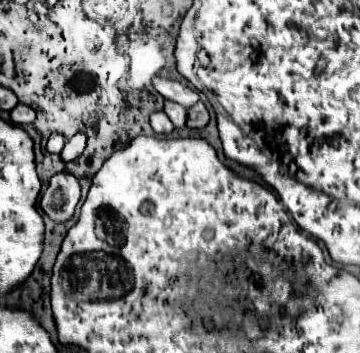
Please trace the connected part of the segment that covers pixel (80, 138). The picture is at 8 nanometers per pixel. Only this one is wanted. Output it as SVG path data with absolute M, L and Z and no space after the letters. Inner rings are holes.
M75 134L75 136L63 146L63 150L59 152L59 156L61 156L63 162L71 162L71 160L75 160L83 150L85 150L85 134Z

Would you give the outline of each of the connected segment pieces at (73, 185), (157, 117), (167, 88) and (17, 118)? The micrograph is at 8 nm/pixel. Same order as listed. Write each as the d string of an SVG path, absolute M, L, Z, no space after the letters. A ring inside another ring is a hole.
M59 172L51 178L47 190L41 196L41 210L55 222L67 222L75 214L81 188L79 180L69 172Z
M153 112L151 114L151 128L155 134L169 134L169 132L173 132L175 126L169 122L165 112Z
M153 78L153 88L165 98L165 100L171 100L171 102L177 102L185 108L191 108L193 104L199 102L199 94L187 86L183 86L181 82L177 80L169 80L169 78Z
M17 104L13 110L11 110L11 122L21 126L21 124L31 124L35 120L35 110L25 106L25 104Z

